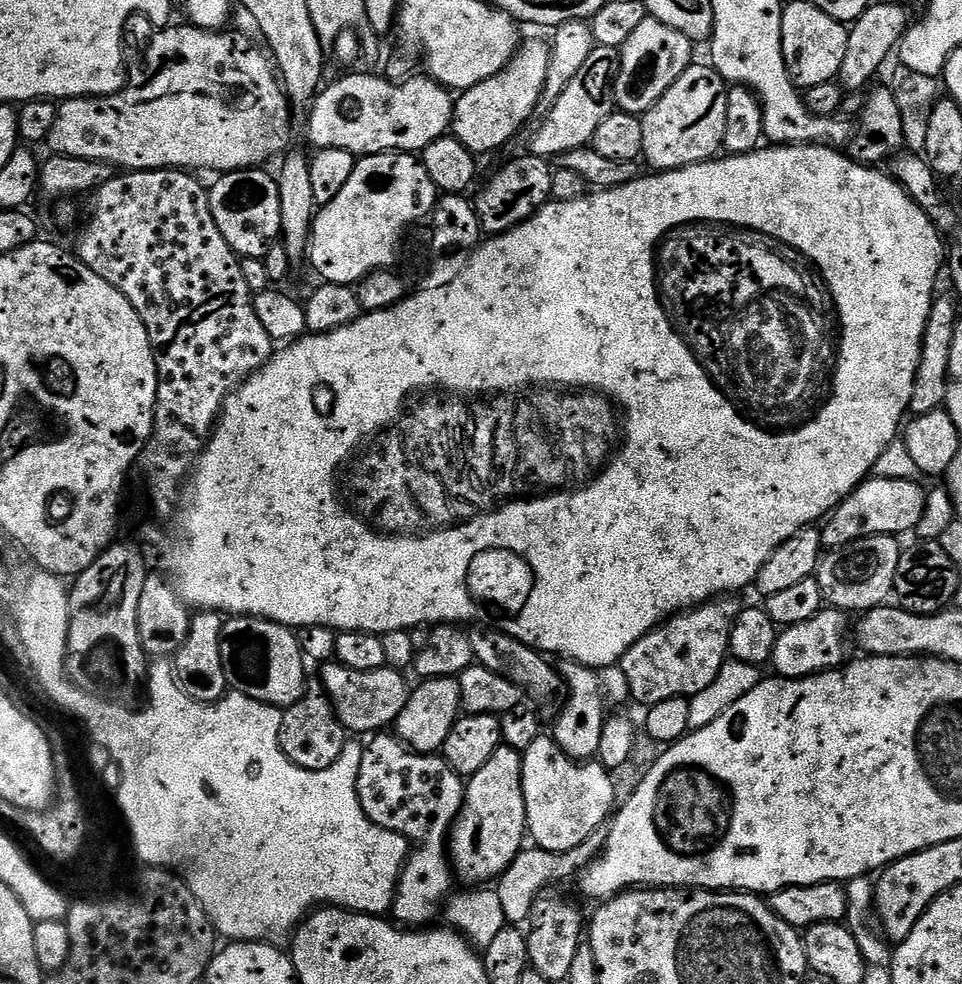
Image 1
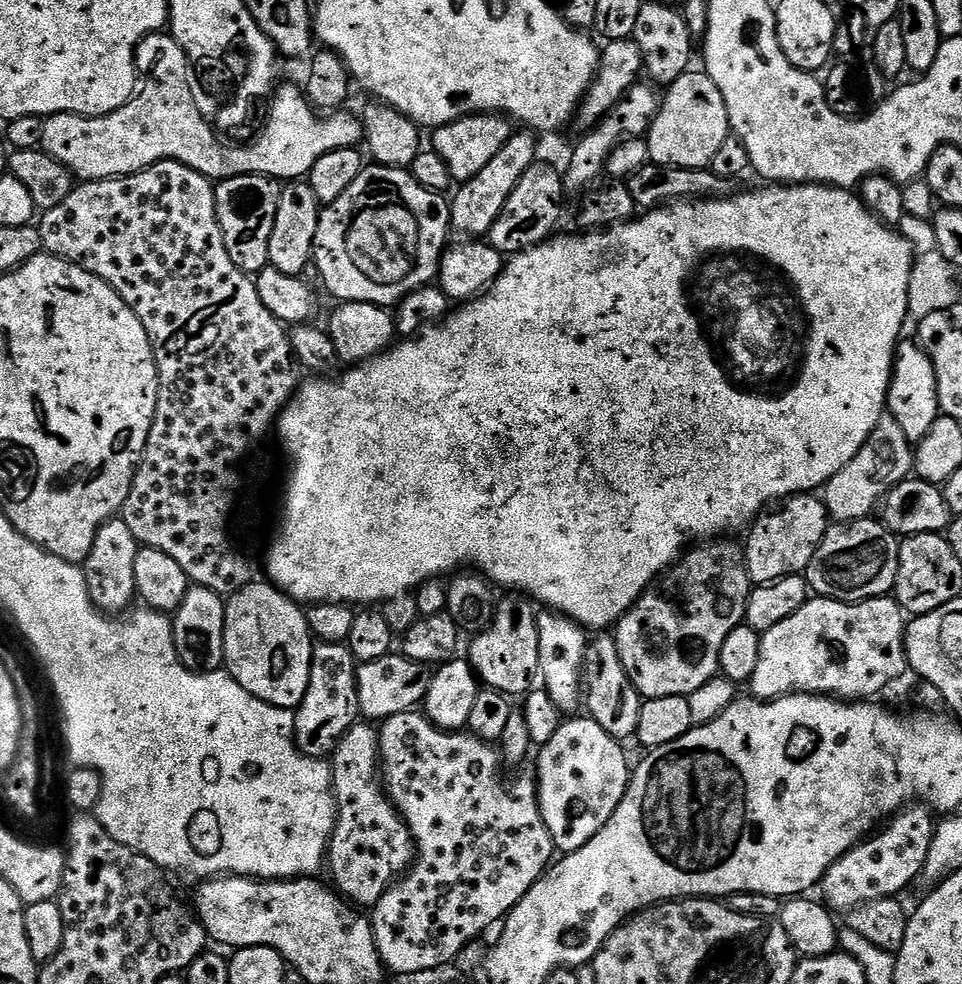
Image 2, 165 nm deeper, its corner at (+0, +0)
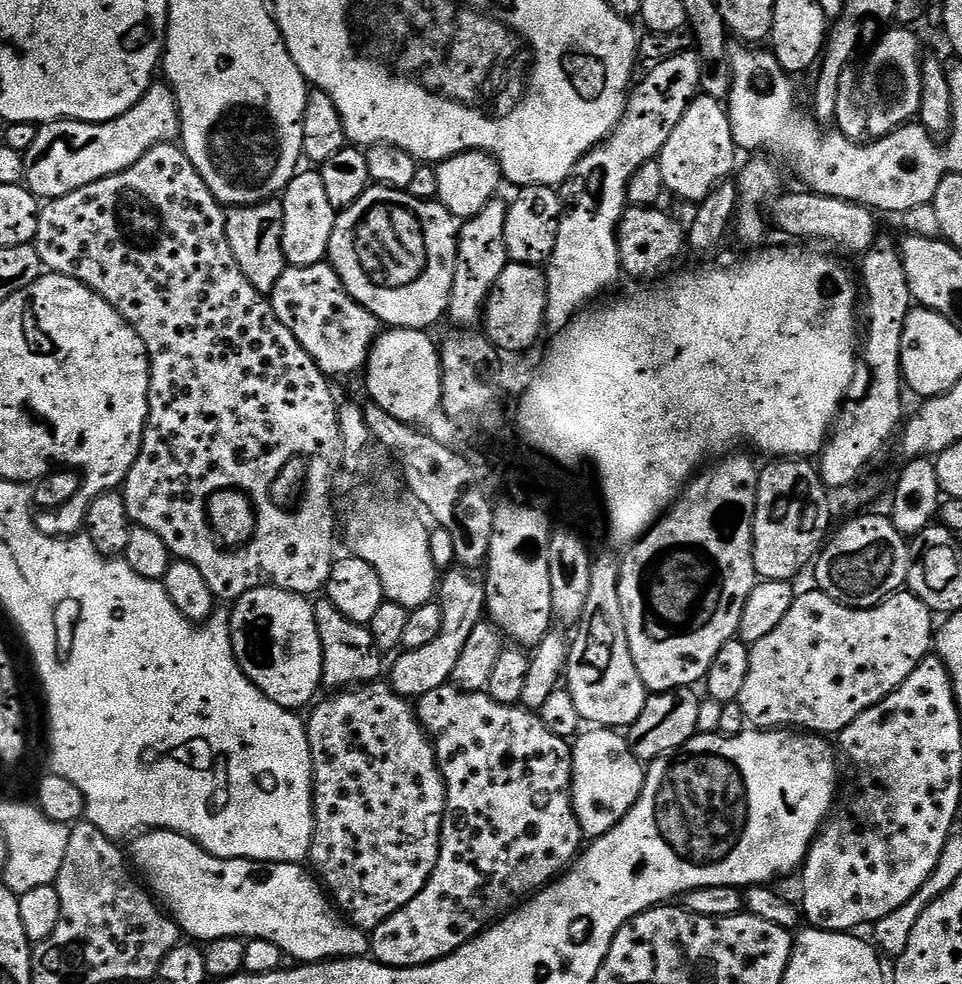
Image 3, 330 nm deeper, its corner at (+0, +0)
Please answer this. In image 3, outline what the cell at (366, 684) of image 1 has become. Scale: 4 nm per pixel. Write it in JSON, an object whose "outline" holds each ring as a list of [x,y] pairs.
{"outline":[[[452,570],[439,581],[438,603],[440,609],[444,611],[444,621],[438,638],[434,638],[430,646],[401,651],[395,657],[397,660],[393,664],[391,661],[390,683],[399,696],[419,698],[430,694],[430,690],[438,690],[438,686],[449,683],[453,679],[458,658],[461,657],[462,650],[465,649],[466,642],[470,639],[470,634],[486,616],[484,585],[479,579],[475,580],[472,576],[475,575],[468,570]]]}

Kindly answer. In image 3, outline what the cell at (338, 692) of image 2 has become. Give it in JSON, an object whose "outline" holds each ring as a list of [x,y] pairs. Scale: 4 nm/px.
{"outline":[[[326,598],[317,599],[314,604],[314,622],[318,626],[318,638],[322,642],[322,684],[328,690],[347,690],[362,684],[371,684],[381,679],[380,671],[385,671],[386,660],[379,646],[374,642],[371,627],[358,622],[350,622],[338,606]]]}

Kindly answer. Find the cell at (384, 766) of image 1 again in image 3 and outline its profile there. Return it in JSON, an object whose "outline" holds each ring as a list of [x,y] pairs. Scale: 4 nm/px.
{"outline":[[[452,682],[438,686],[438,690],[430,690],[430,694],[419,697],[415,709],[416,715],[420,718],[420,725],[434,741],[436,761],[440,763],[440,772],[443,774],[444,785],[447,786],[447,810],[443,831],[446,835],[446,855],[441,857],[440,870],[431,876],[427,886],[407,906],[395,912],[390,920],[383,920],[371,933],[371,959],[391,968],[417,968],[423,964],[432,964],[456,952],[462,945],[471,943],[473,937],[480,935],[490,923],[559,877],[575,861],[582,848],[580,840],[585,839],[572,805],[572,744],[563,736],[550,734],[550,730],[546,730],[535,711],[515,704],[498,702],[489,696],[487,691],[466,692]]]}

